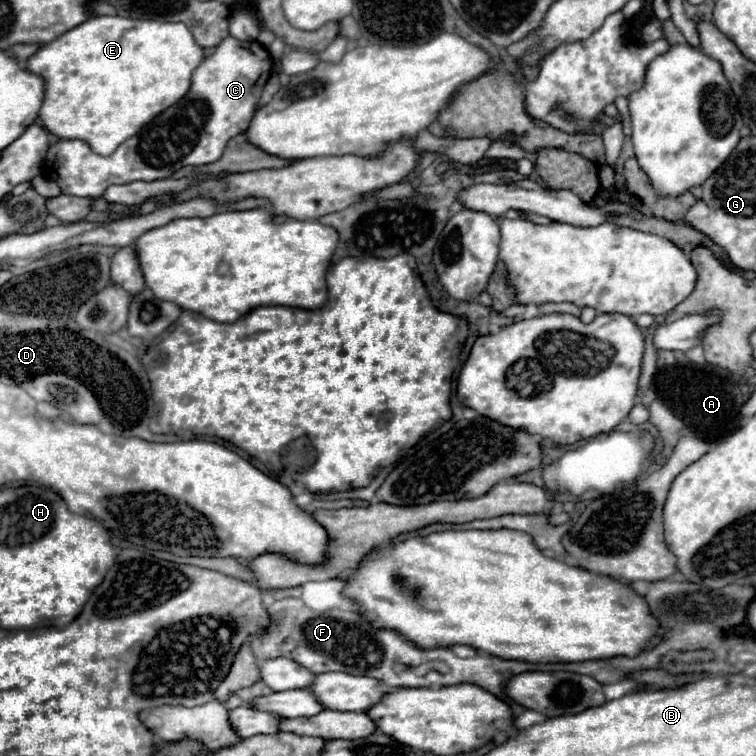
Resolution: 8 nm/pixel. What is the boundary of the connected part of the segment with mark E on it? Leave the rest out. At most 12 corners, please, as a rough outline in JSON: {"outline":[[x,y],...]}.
{"outline":[[90,16],[42,46],[40,120],[100,156],[190,90],[182,22]]}

